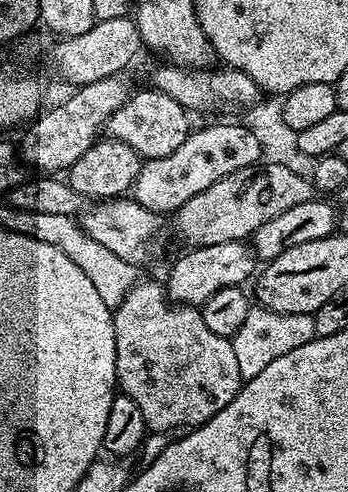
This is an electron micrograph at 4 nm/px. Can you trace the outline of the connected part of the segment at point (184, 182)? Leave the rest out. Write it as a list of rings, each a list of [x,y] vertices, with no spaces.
[[[221,122],[218,126],[194,129],[187,140],[171,152],[171,156],[142,161],[131,196],[143,204],[143,208],[151,208],[151,212],[172,216],[183,204],[187,204],[187,200],[191,200],[191,196],[199,196],[199,192],[211,188],[215,180],[223,180],[223,176],[231,176],[231,172],[239,168],[256,165],[261,159],[259,142],[245,124],[232,126],[229,122]]]

